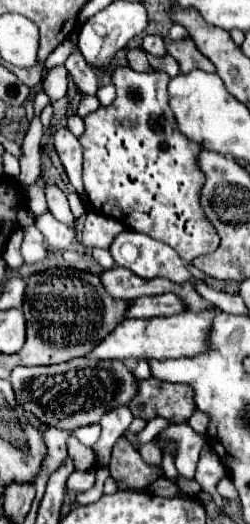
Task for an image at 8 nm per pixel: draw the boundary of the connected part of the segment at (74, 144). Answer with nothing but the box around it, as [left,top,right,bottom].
[54,128,84,196]

